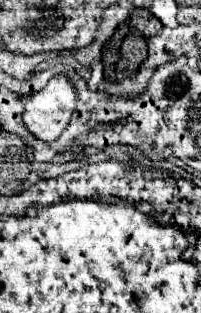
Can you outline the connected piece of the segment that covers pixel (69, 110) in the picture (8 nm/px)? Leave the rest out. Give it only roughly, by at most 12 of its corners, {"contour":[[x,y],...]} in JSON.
{"contour":[[56,74],[26,100],[24,122],[54,142],[70,124],[78,94]]}

